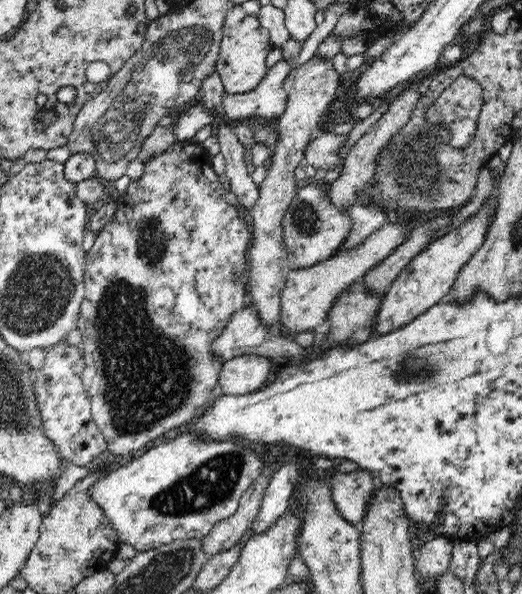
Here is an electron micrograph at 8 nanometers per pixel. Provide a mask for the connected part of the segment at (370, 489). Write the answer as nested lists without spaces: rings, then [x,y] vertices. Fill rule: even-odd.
[[[360,468],[347,474],[332,473],[328,482],[332,483],[331,497],[341,517],[353,524],[361,522],[379,482]]]

